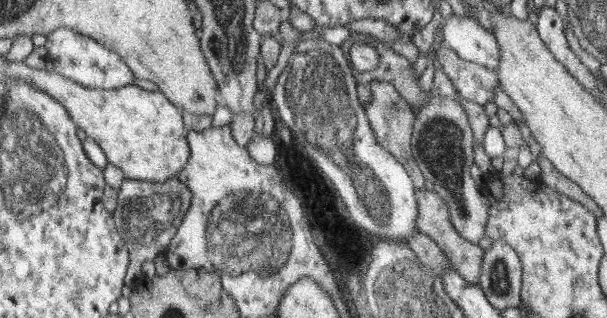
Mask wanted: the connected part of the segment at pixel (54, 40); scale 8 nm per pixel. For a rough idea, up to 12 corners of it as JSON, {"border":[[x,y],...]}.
{"border":[[55,29],[47,59],[89,89],[134,85],[127,62],[89,35]]}

